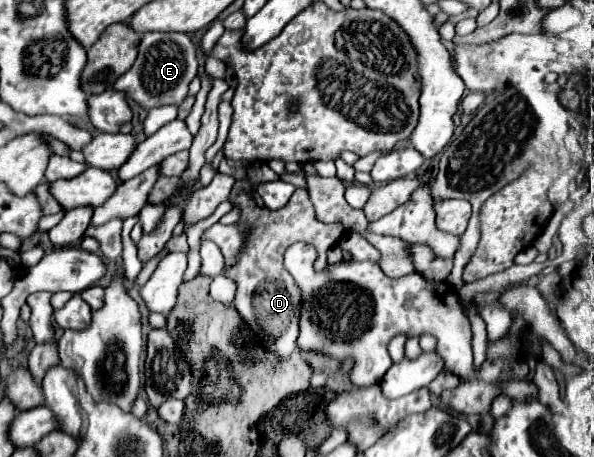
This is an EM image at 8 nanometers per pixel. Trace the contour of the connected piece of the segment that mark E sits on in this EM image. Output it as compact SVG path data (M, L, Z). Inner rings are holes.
M147 32L139 44L139 56L131 70L115 82L115 88L125 92L143 108L155 108L163 104L181 104L187 96L189 82L197 76L197 50L187 34L179 32Z

